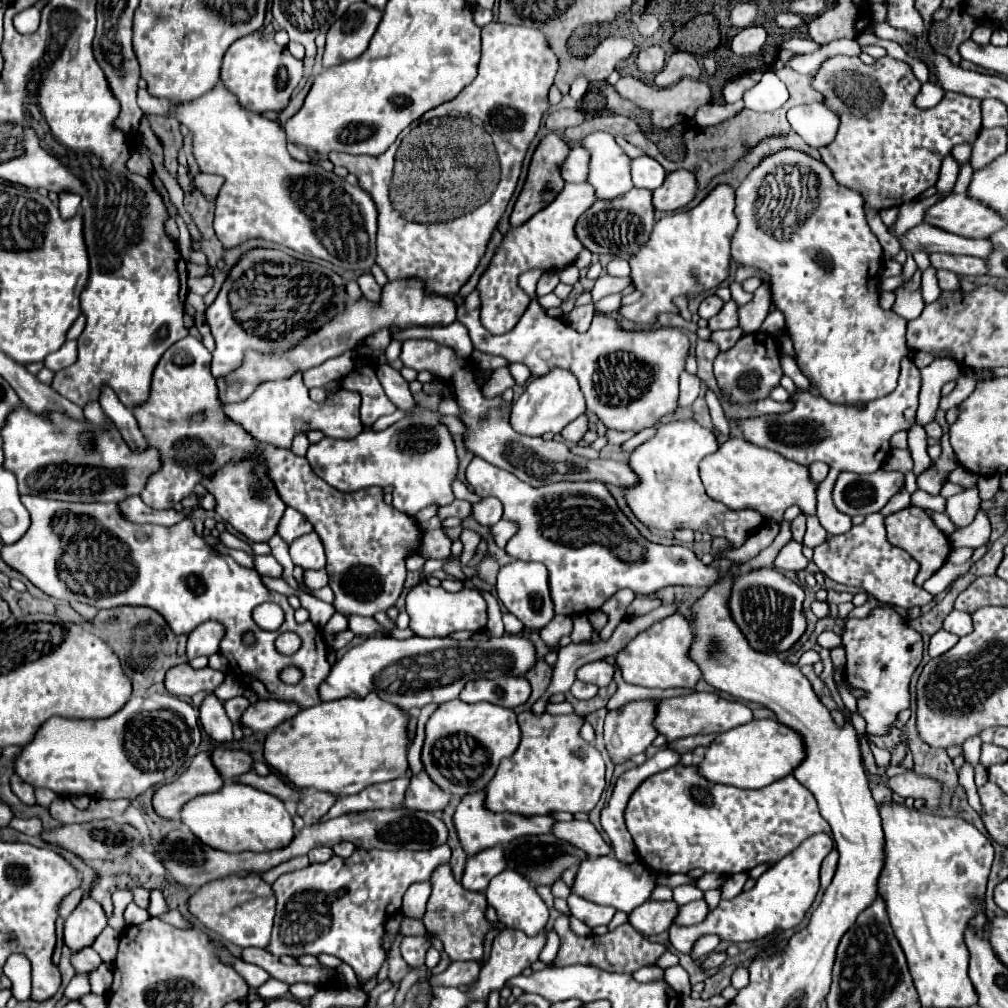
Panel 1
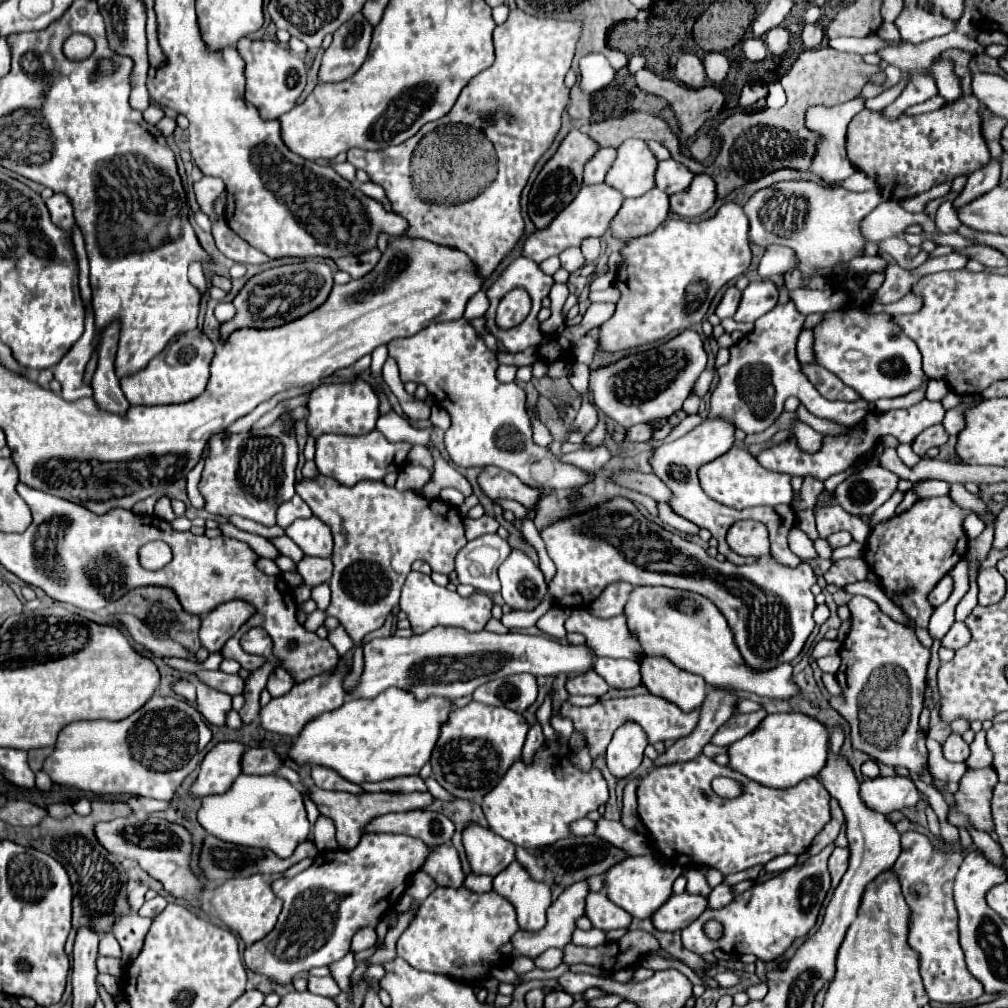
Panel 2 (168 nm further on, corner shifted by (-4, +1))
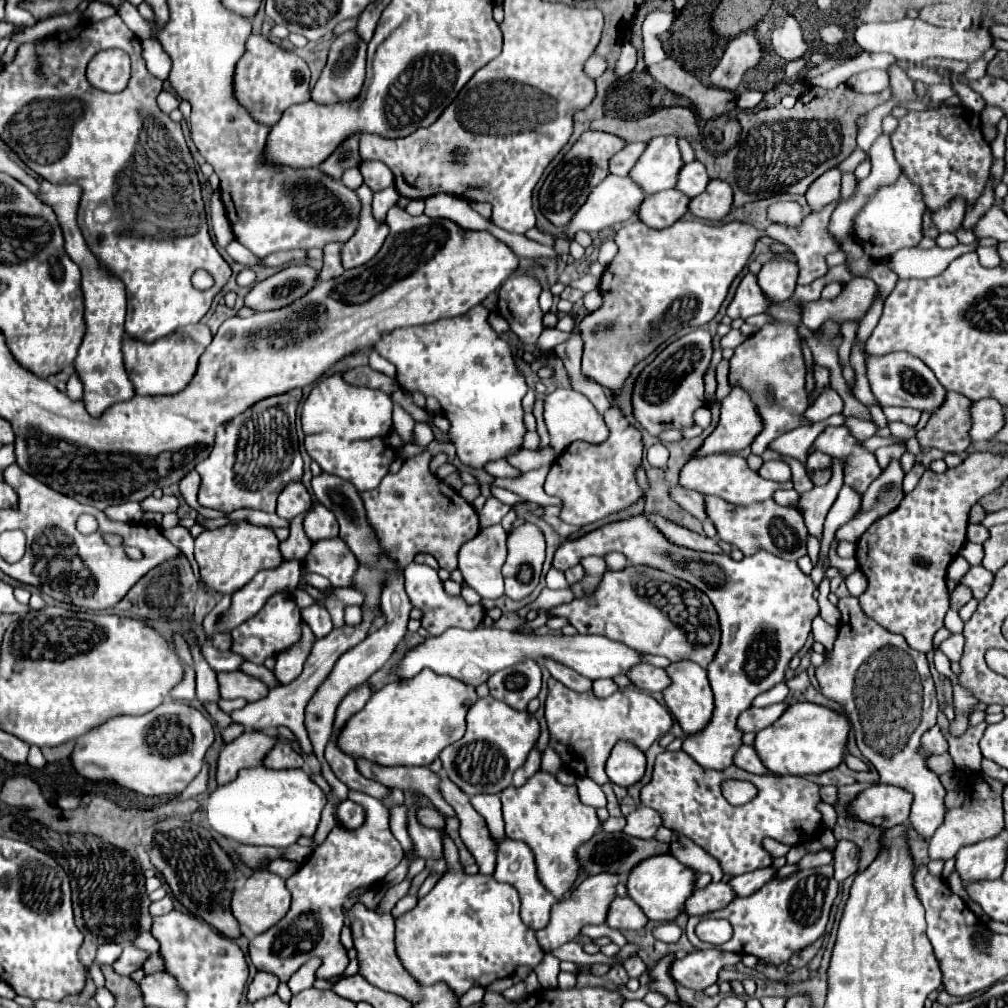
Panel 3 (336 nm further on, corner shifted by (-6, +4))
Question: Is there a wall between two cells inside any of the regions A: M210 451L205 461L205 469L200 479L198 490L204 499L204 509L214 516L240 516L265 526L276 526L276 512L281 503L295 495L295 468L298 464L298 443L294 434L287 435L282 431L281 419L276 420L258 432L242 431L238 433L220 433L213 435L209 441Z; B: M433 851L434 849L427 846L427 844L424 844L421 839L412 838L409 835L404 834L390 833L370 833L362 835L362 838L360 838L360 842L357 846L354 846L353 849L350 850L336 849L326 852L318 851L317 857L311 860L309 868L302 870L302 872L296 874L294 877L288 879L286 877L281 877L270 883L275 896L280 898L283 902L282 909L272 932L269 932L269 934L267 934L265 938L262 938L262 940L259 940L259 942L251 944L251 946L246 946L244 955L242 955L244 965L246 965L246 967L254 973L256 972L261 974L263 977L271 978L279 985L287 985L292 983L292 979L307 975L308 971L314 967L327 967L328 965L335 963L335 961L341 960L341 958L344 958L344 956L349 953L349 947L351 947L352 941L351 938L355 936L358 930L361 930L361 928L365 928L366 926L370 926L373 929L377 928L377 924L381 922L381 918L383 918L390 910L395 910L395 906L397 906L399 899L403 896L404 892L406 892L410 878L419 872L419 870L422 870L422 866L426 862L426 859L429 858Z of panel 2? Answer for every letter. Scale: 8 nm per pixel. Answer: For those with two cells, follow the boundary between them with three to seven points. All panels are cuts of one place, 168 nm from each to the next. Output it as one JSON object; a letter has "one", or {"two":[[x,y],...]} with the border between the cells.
{"A":"one","B":"one"}

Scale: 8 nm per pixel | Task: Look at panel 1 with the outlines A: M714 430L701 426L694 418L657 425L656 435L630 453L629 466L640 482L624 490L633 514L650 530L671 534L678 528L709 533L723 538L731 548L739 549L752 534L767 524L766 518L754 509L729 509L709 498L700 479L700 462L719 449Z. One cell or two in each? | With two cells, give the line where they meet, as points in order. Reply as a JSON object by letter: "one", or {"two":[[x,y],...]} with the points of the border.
{"A":"one"}

